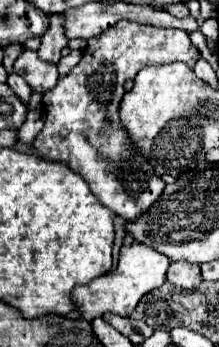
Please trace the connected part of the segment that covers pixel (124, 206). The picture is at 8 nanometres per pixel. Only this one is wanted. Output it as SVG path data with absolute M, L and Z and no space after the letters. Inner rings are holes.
M128 20L116 22L116 26L108 28L104 34L90 38L80 64L44 94L42 106L46 124L32 146L50 160L66 162L90 184L92 194L112 212L124 220L138 218L158 200L166 184L138 154L120 124L118 108L124 96L124 82L152 64L184 62L194 68L200 58L198 48L184 30L156 28Z

